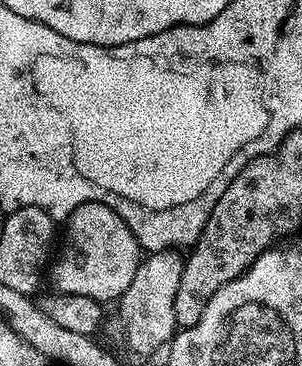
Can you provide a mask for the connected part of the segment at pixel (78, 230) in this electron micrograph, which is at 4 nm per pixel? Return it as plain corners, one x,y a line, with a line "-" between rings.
88,202
71,214
64,228
66,245
62,253
60,248
48,272
48,280
54,283
53,291
58,294
84,294
84,298
99,302
118,301
124,290
128,290
144,259
138,239
132,230
128,230
124,218
100,202

